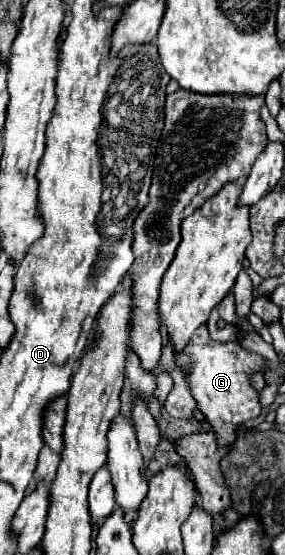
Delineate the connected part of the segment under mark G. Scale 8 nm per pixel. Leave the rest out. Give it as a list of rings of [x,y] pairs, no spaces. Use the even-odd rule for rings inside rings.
[[[201,326],[195,336],[189,340],[183,352],[177,354],[175,364],[181,368],[183,364],[191,364],[191,372],[187,374],[191,394],[197,402],[197,408],[205,414],[207,422],[211,424],[217,446],[219,448],[231,448],[235,442],[235,432],[237,428],[261,414],[261,404],[259,404],[259,394],[253,390],[249,376],[251,372],[259,370],[263,366],[265,358],[257,356],[253,352],[243,350],[237,342],[213,342],[209,338],[207,326]]]

